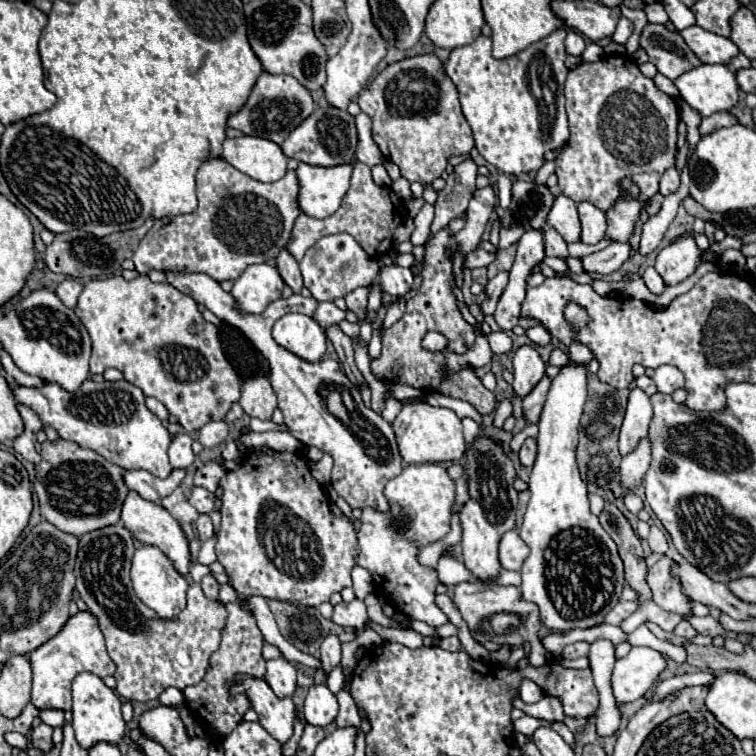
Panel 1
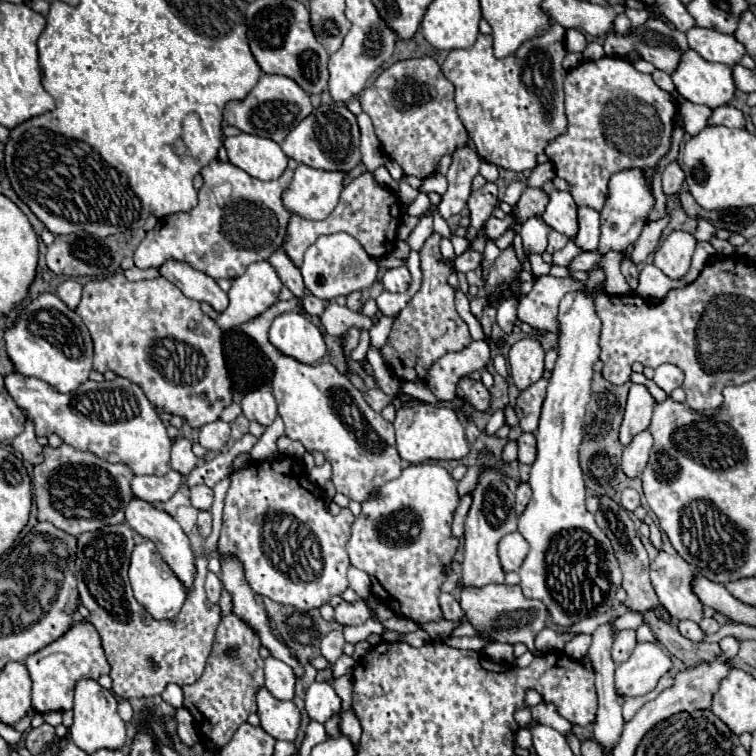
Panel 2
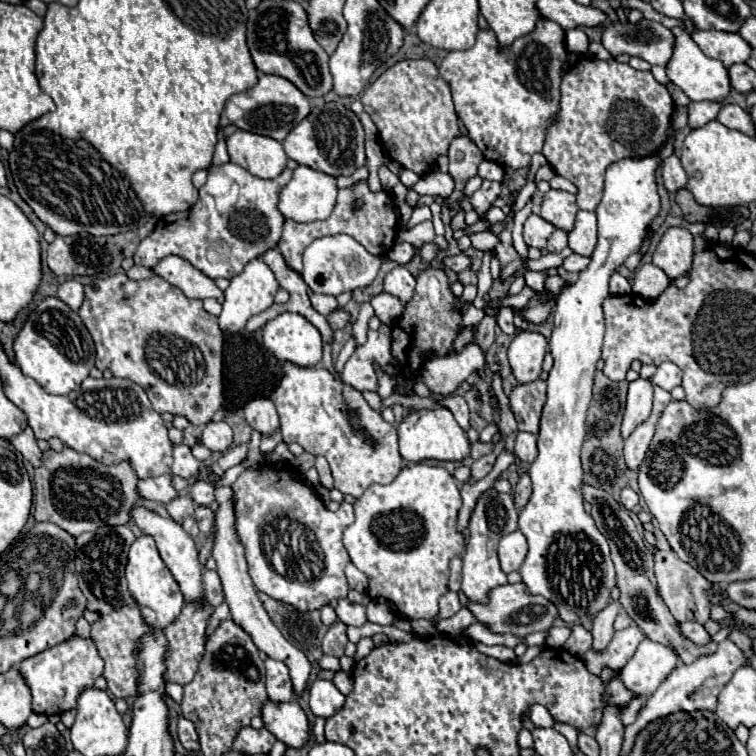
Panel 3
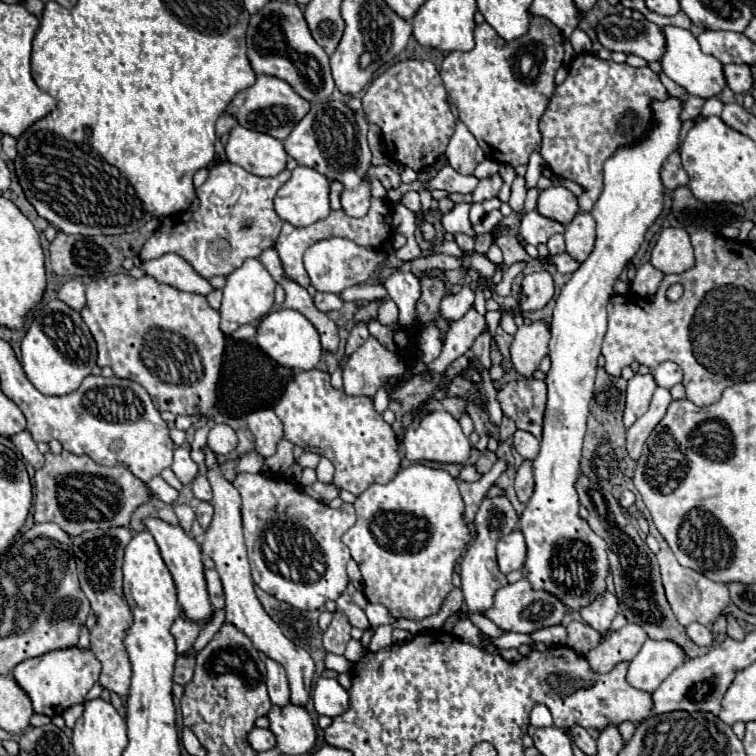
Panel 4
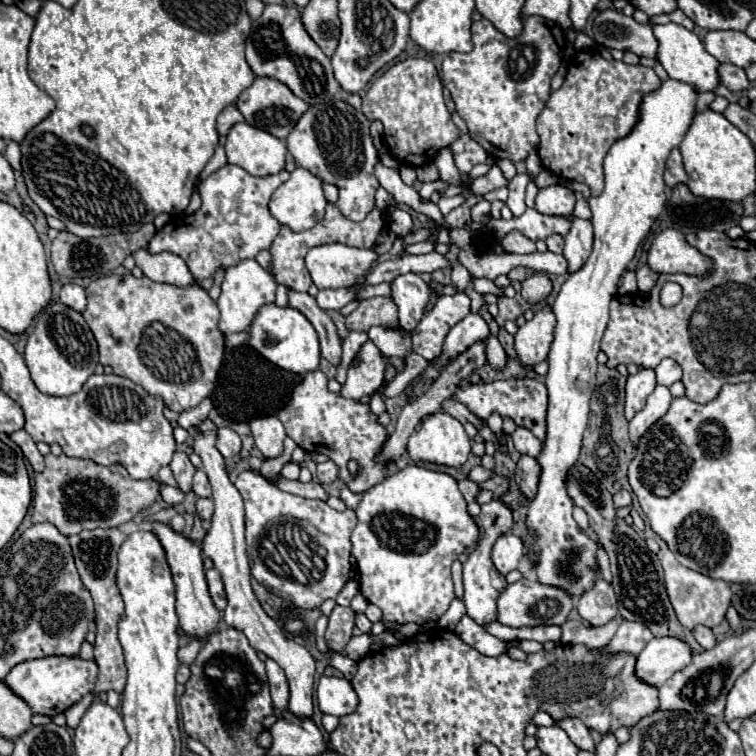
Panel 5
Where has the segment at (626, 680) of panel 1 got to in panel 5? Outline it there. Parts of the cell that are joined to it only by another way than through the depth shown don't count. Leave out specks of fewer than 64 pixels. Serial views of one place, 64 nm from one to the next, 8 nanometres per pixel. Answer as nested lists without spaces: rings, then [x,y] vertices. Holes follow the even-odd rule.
[[[670,636],[654,638],[638,654],[634,674],[642,682],[660,688],[674,672],[690,664],[690,660],[692,660],[692,652],[686,642]]]

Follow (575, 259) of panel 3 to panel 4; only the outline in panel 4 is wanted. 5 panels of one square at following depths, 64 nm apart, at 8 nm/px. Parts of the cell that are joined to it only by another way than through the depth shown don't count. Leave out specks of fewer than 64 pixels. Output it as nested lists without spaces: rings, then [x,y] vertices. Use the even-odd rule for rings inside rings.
[[[558,254],[558,256],[552,256],[552,264],[562,272],[562,274],[572,274],[580,268],[580,262],[574,260],[570,254]]]

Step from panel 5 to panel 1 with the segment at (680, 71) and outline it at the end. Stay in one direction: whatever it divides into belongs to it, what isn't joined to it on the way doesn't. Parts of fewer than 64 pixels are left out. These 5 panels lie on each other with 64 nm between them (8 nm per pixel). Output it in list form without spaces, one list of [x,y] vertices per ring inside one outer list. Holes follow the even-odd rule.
[[[704,64],[686,74],[676,82],[680,96],[688,106],[700,112],[702,118],[714,112],[732,112],[738,104],[738,82],[736,76],[722,64]]]

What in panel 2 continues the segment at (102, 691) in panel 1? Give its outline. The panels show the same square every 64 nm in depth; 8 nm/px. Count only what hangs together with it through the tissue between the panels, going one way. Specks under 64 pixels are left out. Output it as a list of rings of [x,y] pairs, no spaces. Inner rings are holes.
[[[90,678],[78,680],[74,690],[72,710],[74,710],[74,724],[70,726],[70,738],[78,748],[92,754],[94,750],[100,750],[100,748],[118,750],[124,746],[126,728],[124,728],[124,720],[118,714],[116,696],[110,690],[104,690],[96,680],[90,680]]]

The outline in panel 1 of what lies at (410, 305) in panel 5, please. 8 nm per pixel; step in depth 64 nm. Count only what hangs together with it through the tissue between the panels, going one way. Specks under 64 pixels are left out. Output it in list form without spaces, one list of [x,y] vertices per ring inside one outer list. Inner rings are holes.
[[[398,264],[380,268],[380,286],[390,296],[406,294],[412,288],[412,284],[414,284],[414,276],[412,276],[410,268],[402,268]]]

